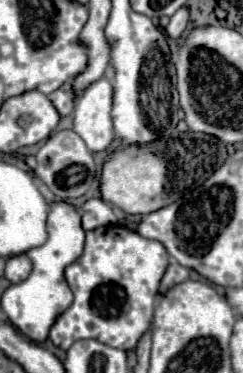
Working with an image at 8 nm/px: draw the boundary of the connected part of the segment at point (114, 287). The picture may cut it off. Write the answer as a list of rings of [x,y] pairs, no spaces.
[[[110,224],[86,232],[82,256],[64,272],[74,294],[74,302],[58,314],[52,324],[52,344],[68,350],[74,342],[92,338],[112,348],[132,352],[140,336],[150,328],[154,298],[166,266],[168,254],[160,242],[148,240],[124,226]]]

